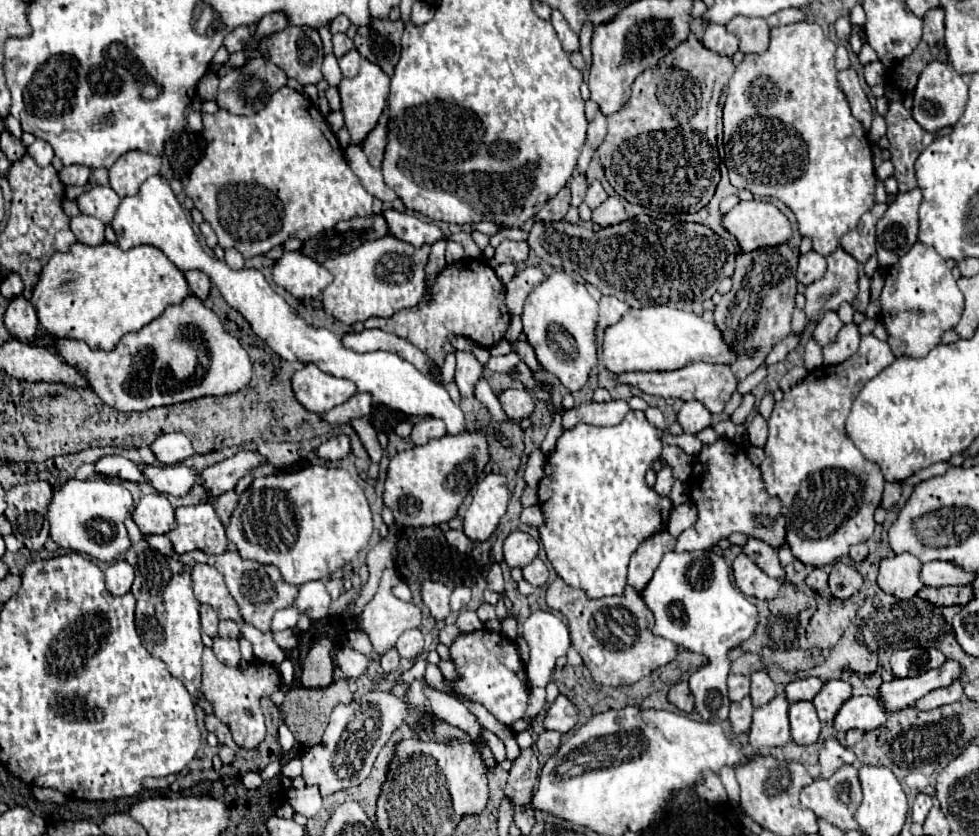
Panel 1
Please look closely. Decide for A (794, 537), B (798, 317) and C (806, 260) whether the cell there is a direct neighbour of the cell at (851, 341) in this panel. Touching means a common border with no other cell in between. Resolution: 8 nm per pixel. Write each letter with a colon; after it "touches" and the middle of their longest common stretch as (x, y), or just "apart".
A: touches (848, 357)
B: apart
C: apart

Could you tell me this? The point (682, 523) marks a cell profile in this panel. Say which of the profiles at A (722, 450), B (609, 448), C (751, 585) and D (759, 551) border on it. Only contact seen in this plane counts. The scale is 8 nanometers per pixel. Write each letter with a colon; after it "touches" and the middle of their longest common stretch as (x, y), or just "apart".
A: touches (696, 519)
B: touches (668, 517)
C: apart
D: apart

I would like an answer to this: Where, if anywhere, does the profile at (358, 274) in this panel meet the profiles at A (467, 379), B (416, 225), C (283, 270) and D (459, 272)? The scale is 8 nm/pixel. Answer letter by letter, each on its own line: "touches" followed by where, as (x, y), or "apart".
A: apart
B: touches (409, 242)
C: touches (332, 279)
D: touches (394, 313)

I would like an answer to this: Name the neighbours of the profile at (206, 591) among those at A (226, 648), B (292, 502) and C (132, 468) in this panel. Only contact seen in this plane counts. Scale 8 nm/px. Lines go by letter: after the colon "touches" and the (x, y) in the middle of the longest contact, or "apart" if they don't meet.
A: apart
B: apart
C: apart

